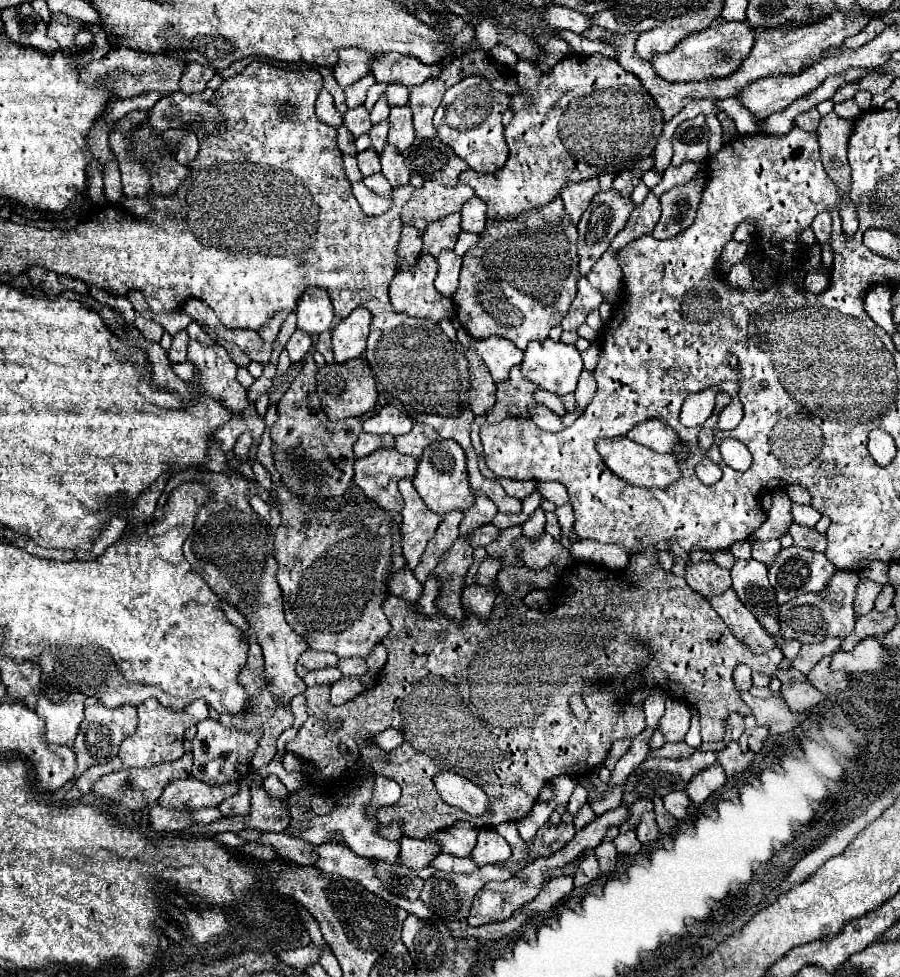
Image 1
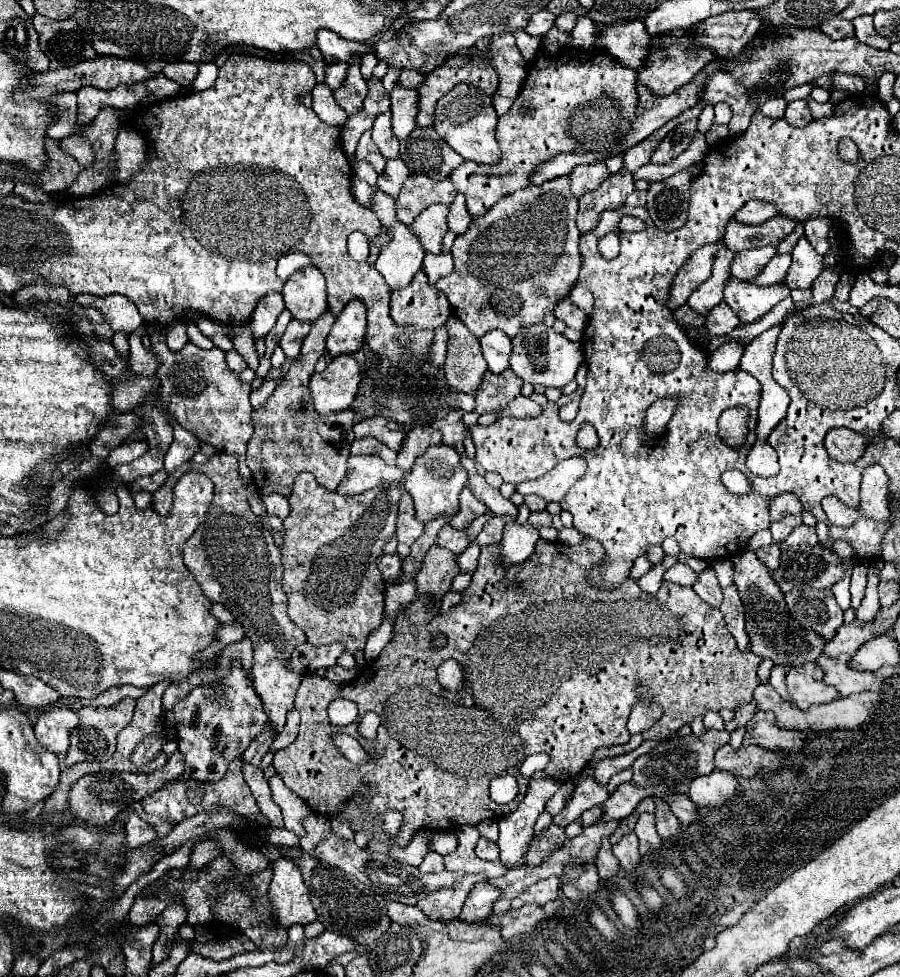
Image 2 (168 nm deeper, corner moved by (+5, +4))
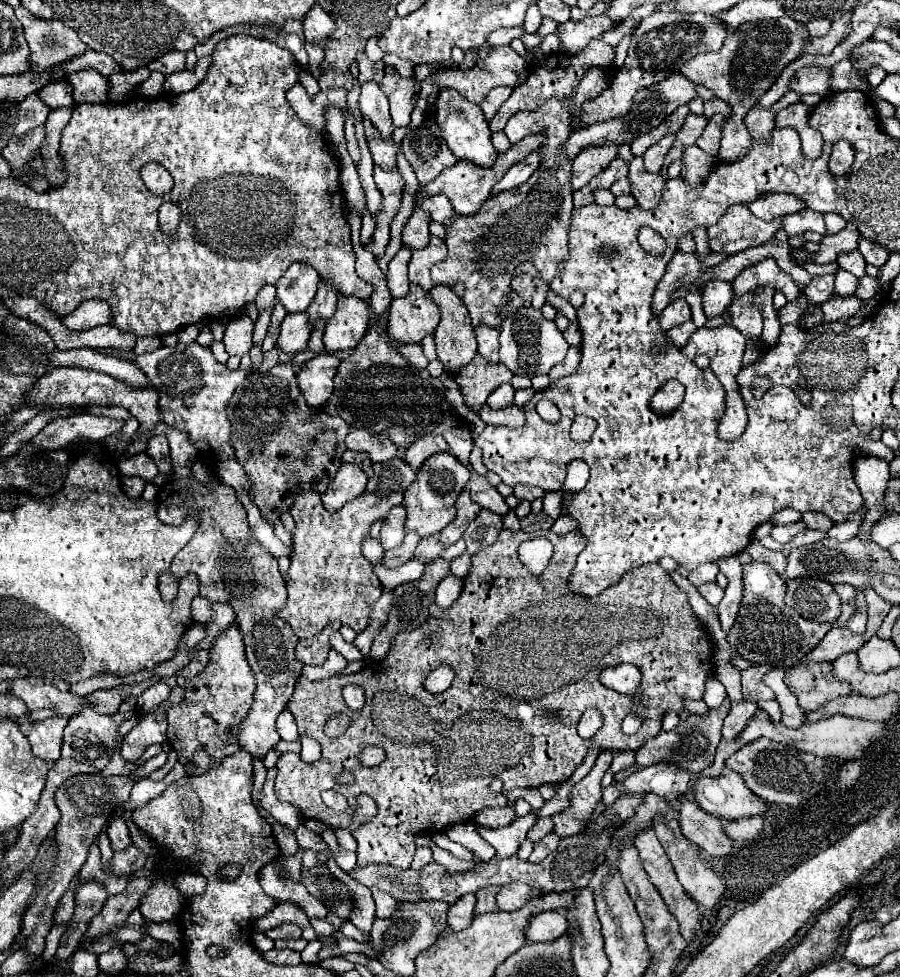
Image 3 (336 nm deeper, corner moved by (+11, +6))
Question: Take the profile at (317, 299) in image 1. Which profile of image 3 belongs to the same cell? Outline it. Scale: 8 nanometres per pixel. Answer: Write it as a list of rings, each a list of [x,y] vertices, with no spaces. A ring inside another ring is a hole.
[[[293,262],[277,282],[277,300],[287,312],[307,312],[319,286],[319,274],[309,264]]]

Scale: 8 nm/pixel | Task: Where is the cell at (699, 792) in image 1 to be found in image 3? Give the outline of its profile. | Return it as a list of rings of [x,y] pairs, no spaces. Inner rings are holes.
[[[737,772],[721,774],[719,778],[695,776],[691,780],[693,800],[713,816],[723,816],[727,820],[749,818],[765,812],[765,804],[755,800],[755,794],[745,786]]]

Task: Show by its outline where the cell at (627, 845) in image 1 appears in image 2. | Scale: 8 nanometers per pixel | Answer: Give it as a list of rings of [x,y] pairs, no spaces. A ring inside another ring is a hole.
[[[631,832],[627,836],[623,836],[615,846],[613,846],[613,854],[619,858],[621,862],[621,868],[625,872],[631,872],[639,862],[641,862],[641,856],[639,856],[639,848],[637,848],[637,836]]]

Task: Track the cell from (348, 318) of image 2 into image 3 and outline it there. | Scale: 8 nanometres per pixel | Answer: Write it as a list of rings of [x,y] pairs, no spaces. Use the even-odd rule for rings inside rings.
[[[339,296],[337,310],[331,320],[325,324],[323,344],[327,352],[341,352],[351,350],[359,344],[363,334],[369,328],[371,310],[367,302],[355,296]]]

